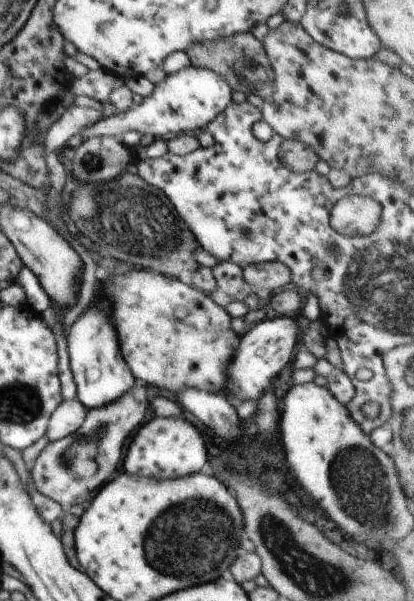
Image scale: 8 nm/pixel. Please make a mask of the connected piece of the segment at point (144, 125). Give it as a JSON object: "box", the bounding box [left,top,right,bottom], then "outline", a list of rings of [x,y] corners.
{"box":[74,66,233,143],"outline":[[[186,66],[176,73],[168,74],[164,81],[157,83],[152,94],[145,97],[142,103],[133,103],[130,109],[114,113],[107,119],[101,118],[94,125],[87,127],[74,143],[79,142],[83,137],[84,139],[100,136],[120,137],[134,130],[141,134],[150,133],[155,138],[170,133],[180,135],[182,131],[202,130],[232,103],[233,90],[226,82],[226,78],[214,70]]]}

